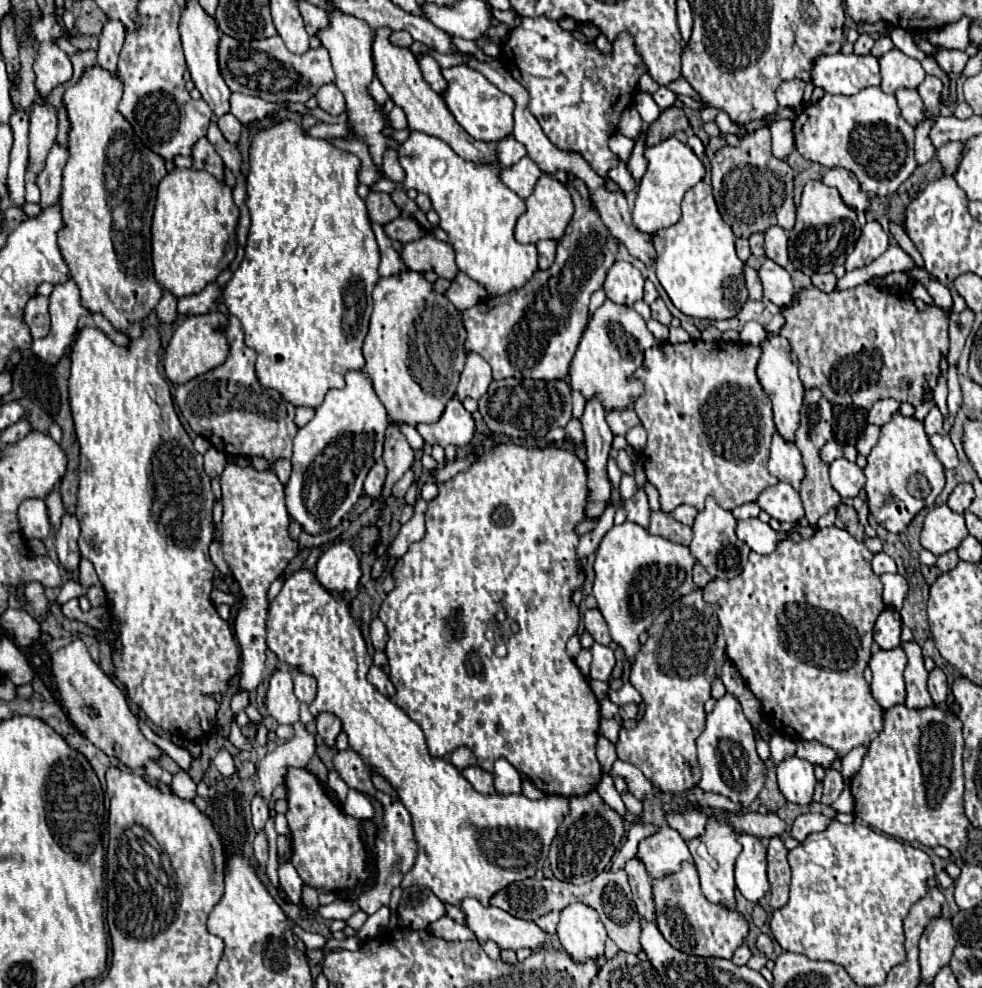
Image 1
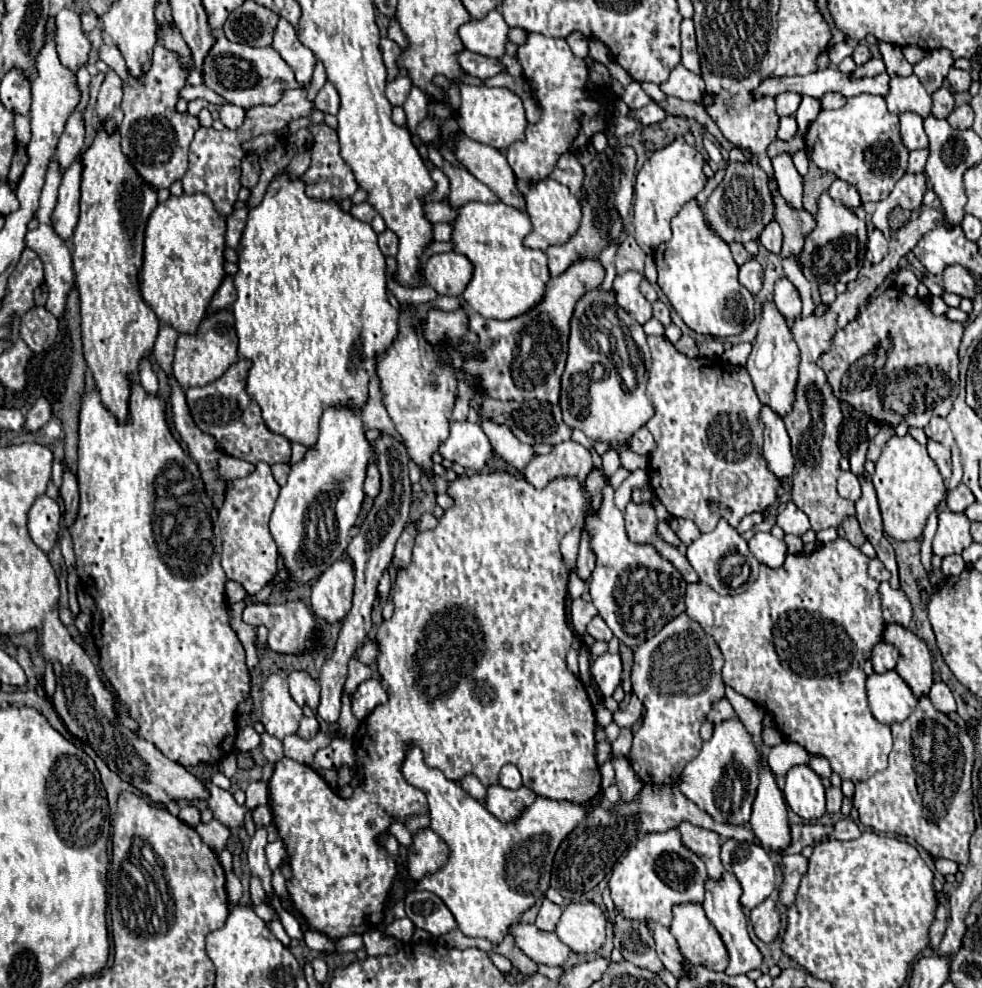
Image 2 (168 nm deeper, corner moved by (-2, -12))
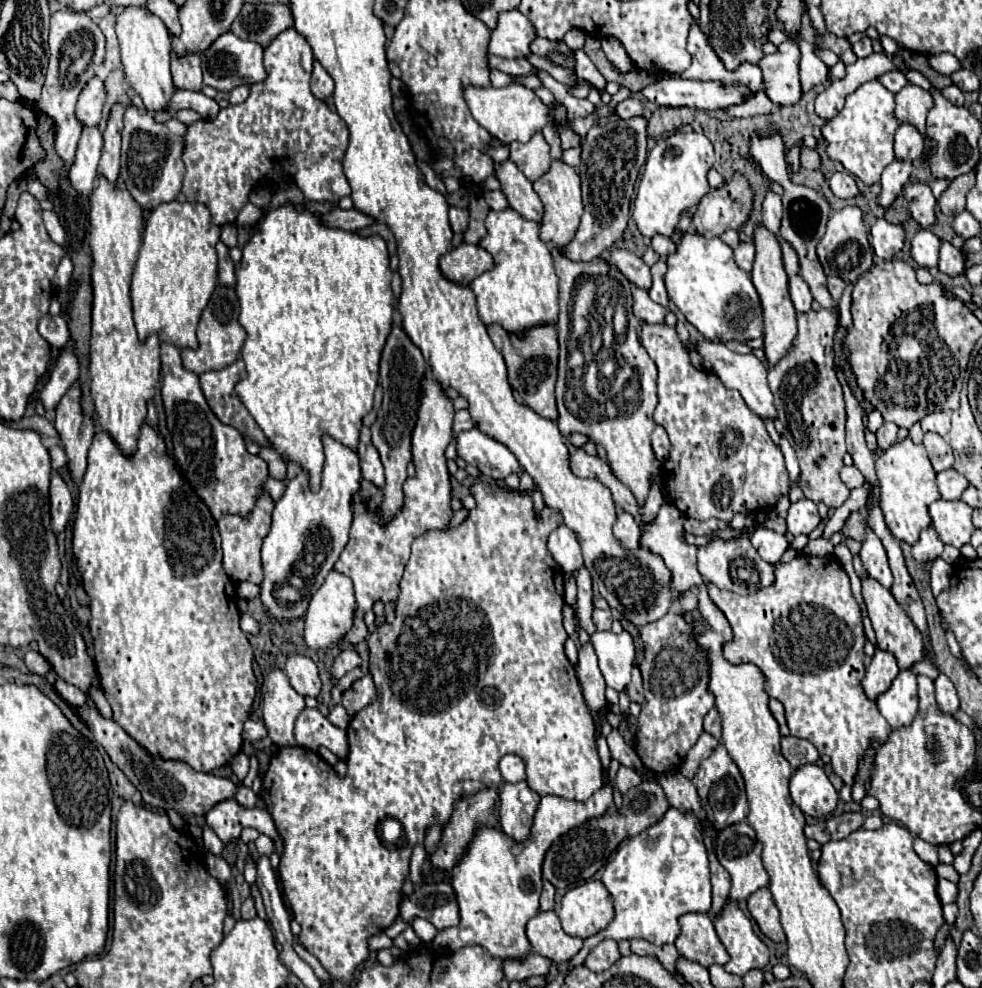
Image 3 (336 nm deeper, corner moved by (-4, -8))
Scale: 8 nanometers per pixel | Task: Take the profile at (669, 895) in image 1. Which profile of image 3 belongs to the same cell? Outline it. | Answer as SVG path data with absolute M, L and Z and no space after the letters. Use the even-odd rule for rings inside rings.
M685 913L679 917L679 925L681 935L675 941L675 947L683 957L689 957L703 967L713 963L725 965L729 961L729 955L719 941L707 913Z

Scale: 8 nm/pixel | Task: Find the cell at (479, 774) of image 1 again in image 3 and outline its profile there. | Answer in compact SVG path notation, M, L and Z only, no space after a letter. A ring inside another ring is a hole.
M525 781L503 783L499 787L499 823L501 829L515 841L523 841L529 835L533 815L539 803L539 795L529 789Z

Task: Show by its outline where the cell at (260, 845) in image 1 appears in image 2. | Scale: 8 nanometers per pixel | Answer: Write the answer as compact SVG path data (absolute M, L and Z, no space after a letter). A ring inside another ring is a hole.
M251 877L251 907L257 907L265 901L265 891L261 887L259 877Z

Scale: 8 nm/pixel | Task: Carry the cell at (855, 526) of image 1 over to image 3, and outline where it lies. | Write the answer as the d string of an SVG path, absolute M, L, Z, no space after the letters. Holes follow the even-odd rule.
M851 513L845 527L843 527L843 535L851 537L855 541L865 541L865 531L867 531L865 517L861 513Z

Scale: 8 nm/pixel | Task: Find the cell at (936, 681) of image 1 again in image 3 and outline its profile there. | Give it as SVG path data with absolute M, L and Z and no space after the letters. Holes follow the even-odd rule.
M939 675L935 679L935 695L937 695L937 703L945 713L955 713L959 709L959 699L957 699L957 691L955 685L951 683L951 679L947 675Z

